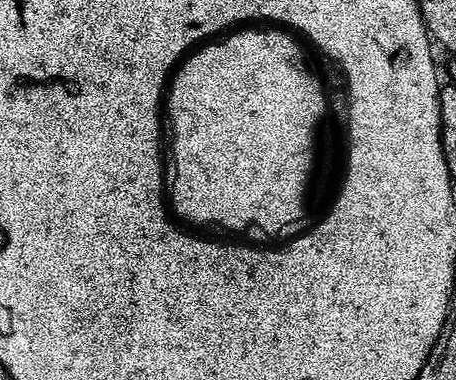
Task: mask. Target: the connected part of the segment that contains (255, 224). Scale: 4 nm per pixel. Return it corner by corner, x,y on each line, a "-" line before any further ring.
246,16
246,20
240,21
239,24
233,24
232,26
222,24
222,28
216,29
214,36
200,38
200,40
190,40
190,44
186,44
186,48
182,48
182,52
178,52
178,56
174,56
174,64
170,64
170,68
166,68
166,76
162,76
162,89
158,91
158,109
156,109
158,172
178,172
178,182
176,182
176,190
174,190
174,200
176,200
178,210
190,220
214,222
209,229
211,233
221,234
226,238
237,238
242,242
285,242
301,236
308,226
306,200
310,182
312,176
316,175
326,164
326,154
320,150
314,150
314,132
326,132
326,128
330,128
330,120
322,120
322,96
318,96
318,56
306,56
306,36
310,36
310,32
306,32
306,28
298,28
298,24
286,24
286,20
274,20
274,16

